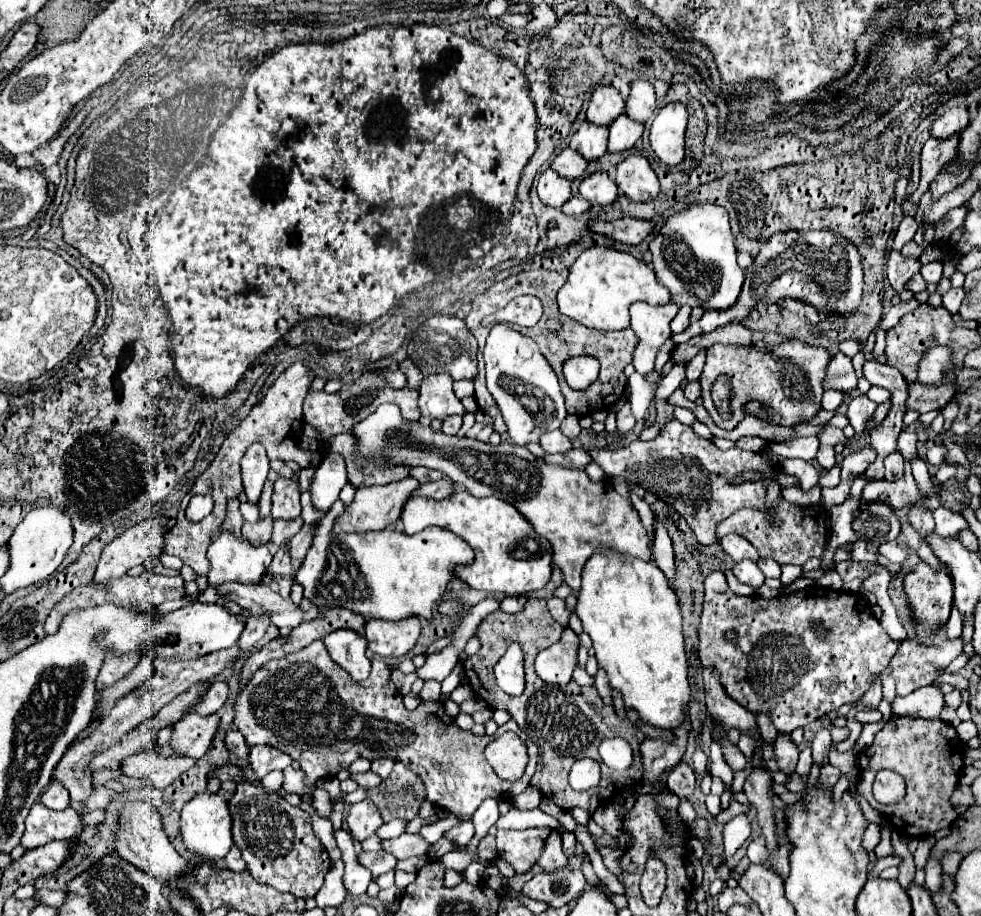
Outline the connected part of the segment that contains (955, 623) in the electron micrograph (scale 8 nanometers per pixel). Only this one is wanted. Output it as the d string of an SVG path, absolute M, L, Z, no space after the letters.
M954 606L952 616L948 618L948 624L946 624L946 636L948 638L958 638L960 634L962 634L962 616L960 616L958 608Z

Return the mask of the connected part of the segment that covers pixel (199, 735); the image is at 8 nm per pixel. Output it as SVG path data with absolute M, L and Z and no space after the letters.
M194 712L186 714L180 722L174 724L174 732L168 744L170 748L174 748L176 754L198 760L210 748L218 722L220 722L218 714L212 716L198 716Z

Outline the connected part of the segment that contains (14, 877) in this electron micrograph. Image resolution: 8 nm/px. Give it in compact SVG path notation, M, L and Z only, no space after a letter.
M52 842L34 850L26 850L4 870L6 896L12 896L16 888L34 882L38 876L56 872L58 866L68 858L70 842Z

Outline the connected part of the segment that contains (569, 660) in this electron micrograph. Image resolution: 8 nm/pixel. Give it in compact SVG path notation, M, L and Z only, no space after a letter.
M564 628L560 642L552 644L536 656L534 670L540 680L556 686L568 684L572 680L572 670L578 660L578 644L578 636L570 628Z

